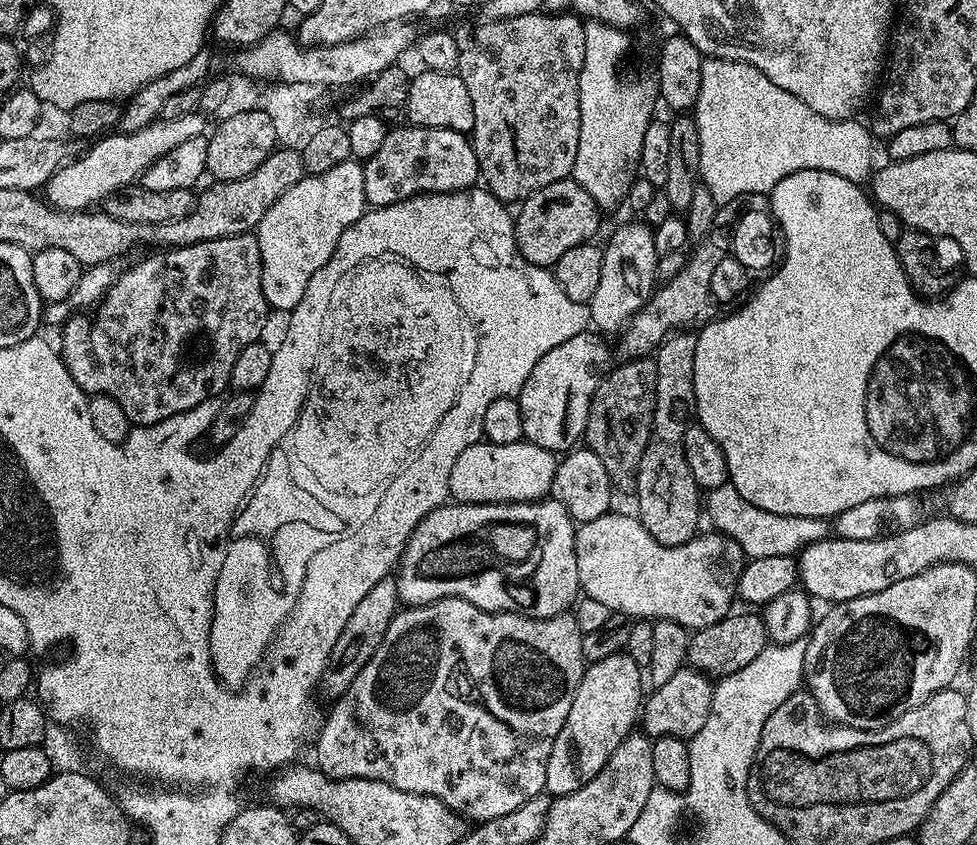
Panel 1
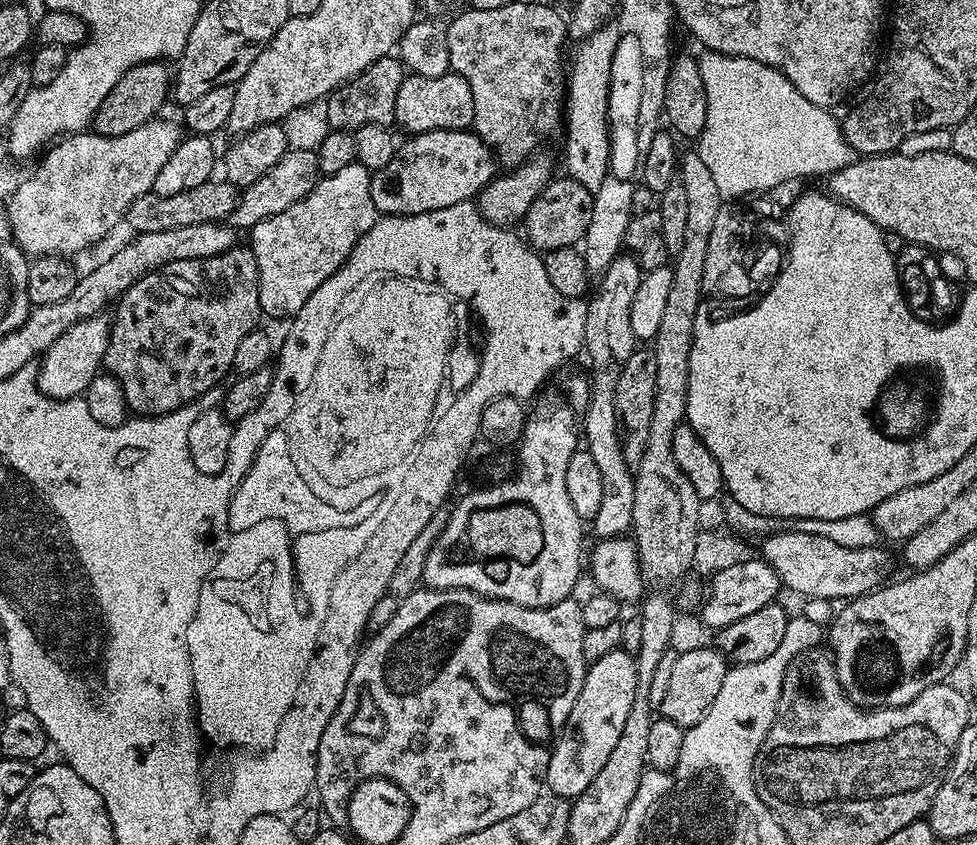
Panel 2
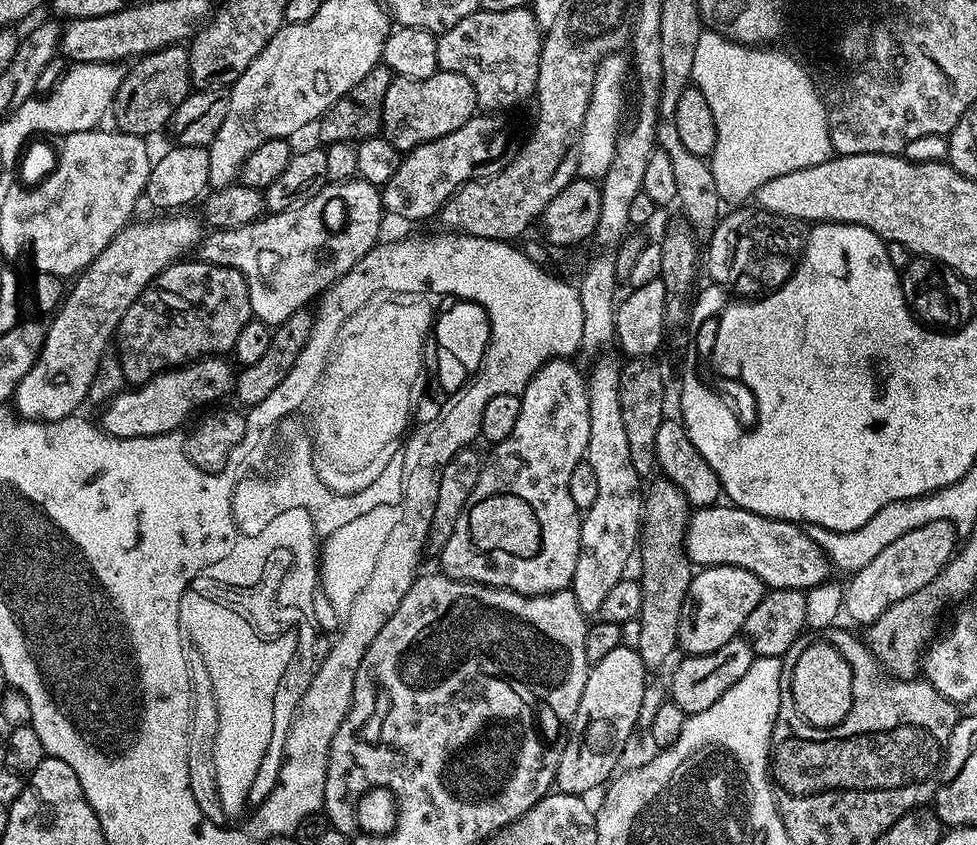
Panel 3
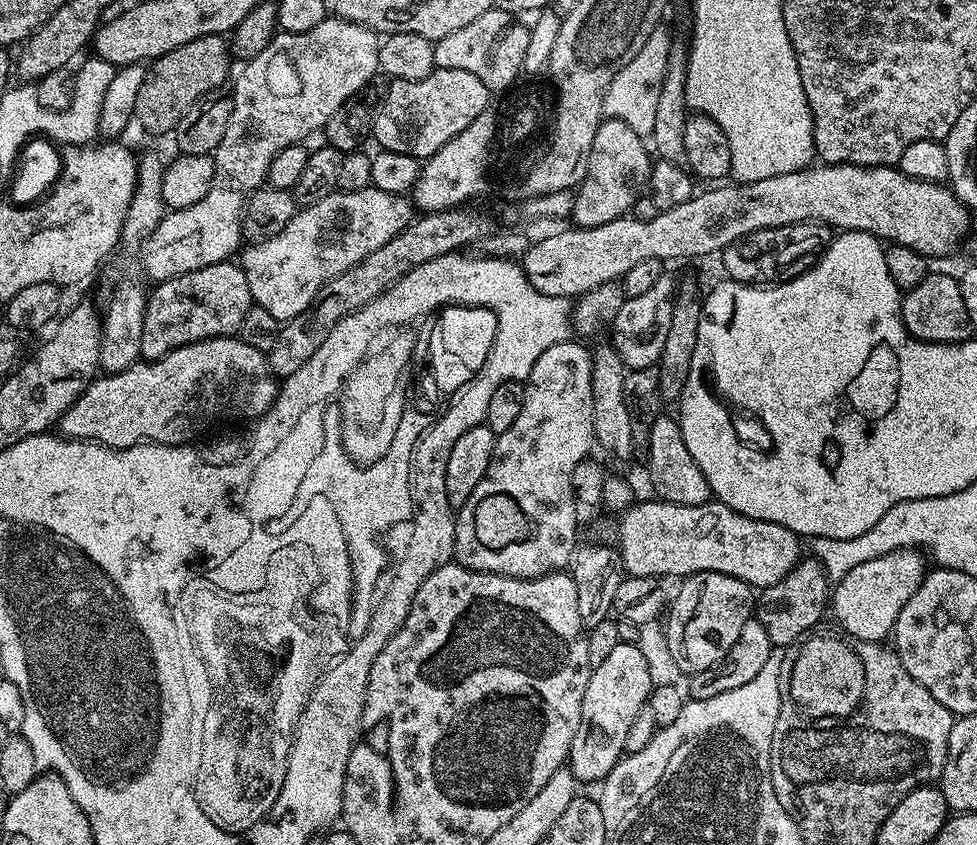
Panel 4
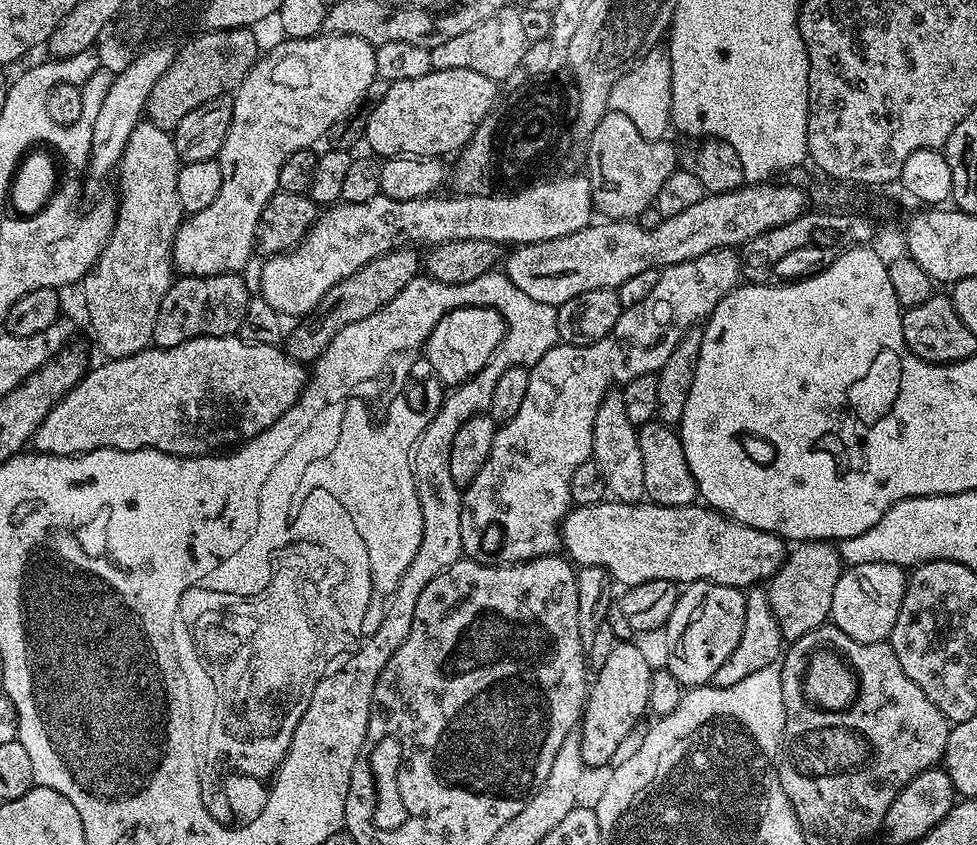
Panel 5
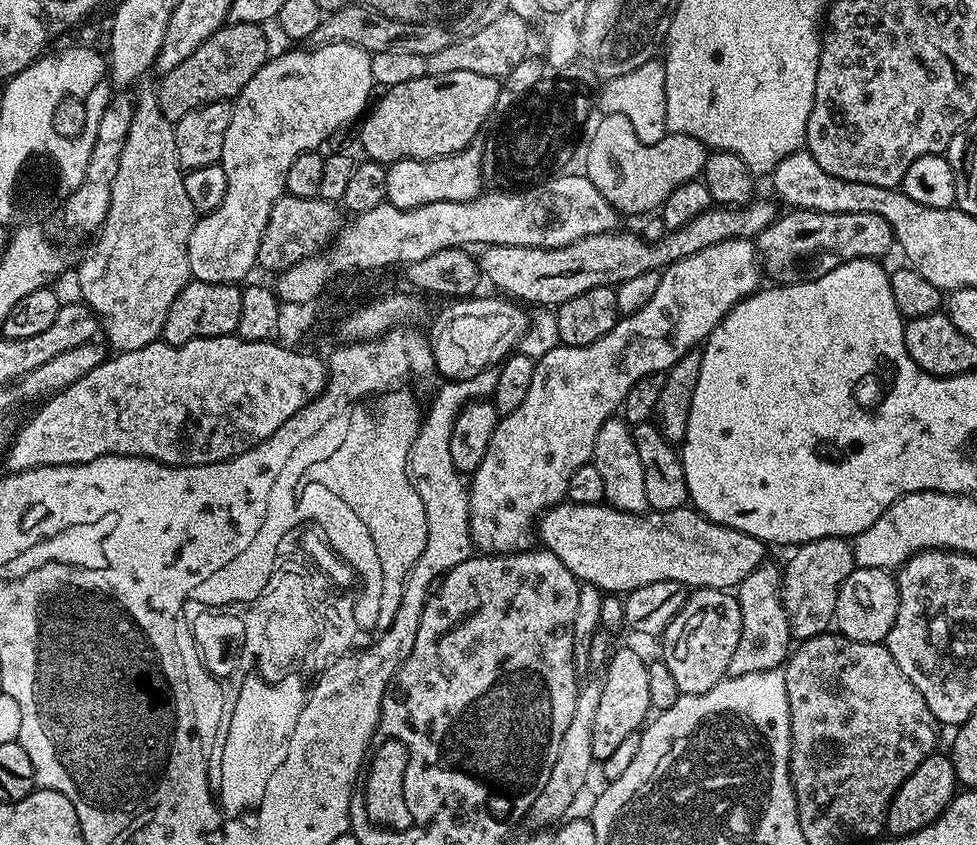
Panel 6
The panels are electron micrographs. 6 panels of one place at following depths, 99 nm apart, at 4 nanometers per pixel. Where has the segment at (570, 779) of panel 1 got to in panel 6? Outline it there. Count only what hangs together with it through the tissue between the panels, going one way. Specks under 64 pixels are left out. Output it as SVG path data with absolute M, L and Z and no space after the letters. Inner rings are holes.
M617 647L615 651L613 651L611 659L608 660L608 666L602 674L604 681L602 699L598 705L598 715L594 717L594 738L590 741L593 757L595 757L597 761L603 762L610 758L610 756L614 754L614 750L617 750L618 746L621 745L630 734L639 732L645 727L646 721L653 711L652 703L650 702L648 666L649 661L647 659L643 660L632 648Z

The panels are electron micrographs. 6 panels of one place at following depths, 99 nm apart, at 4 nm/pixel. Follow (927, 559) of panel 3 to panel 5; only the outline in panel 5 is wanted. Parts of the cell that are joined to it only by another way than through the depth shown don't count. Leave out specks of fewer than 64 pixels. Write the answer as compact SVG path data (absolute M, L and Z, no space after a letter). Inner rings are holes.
M879 560L845 567L838 578L838 586L834 586L831 623L841 628L851 640L863 644L873 644L879 640L887 641L894 630L894 622L898 622L898 610L902 606L902 598L907 588L908 576L899 564L887 564L884 560Z

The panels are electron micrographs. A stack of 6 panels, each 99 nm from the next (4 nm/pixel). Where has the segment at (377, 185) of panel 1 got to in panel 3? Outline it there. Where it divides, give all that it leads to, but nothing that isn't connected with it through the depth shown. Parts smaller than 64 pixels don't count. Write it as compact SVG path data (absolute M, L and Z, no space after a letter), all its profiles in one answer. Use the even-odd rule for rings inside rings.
M497 113L477 114L458 130L413 148L401 159L394 178L382 185L385 213L393 212L404 220L433 219L449 198L477 175L476 170L503 154L508 140L504 118Z

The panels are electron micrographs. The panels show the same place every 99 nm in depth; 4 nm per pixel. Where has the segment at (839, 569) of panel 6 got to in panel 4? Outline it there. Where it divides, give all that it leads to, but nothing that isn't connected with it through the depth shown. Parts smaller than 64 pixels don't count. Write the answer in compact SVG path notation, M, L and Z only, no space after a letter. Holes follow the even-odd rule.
M804 558L792 567L786 578L759 593L754 616L762 622L762 626L766 626L773 646L791 646L801 636L811 633L823 621L820 619L824 616L824 608L826 612L829 604L830 581L824 573L824 567L815 558Z

